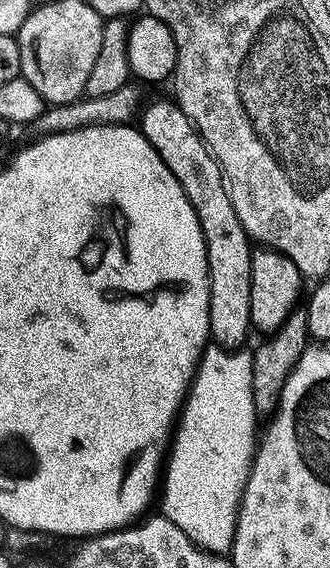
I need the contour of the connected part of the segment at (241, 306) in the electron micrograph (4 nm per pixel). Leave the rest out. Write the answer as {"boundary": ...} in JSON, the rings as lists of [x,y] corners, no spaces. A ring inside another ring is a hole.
{"boundary":[[[173,98],[154,99],[143,106],[140,111],[140,130],[150,142],[152,149],[160,153],[160,161],[168,165],[172,177],[180,181],[184,197],[196,213],[196,221],[202,230],[206,246],[206,268],[210,286],[210,339],[219,347],[238,349],[243,346],[246,334],[251,334],[250,302],[252,294],[250,285],[250,257],[252,240],[246,234],[232,201],[224,189],[220,165],[206,147],[206,142],[198,136],[198,130],[192,121],[179,109]]]}

